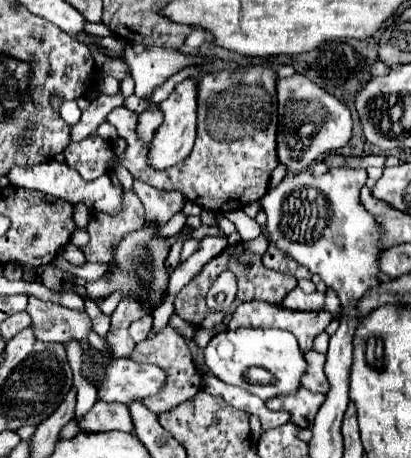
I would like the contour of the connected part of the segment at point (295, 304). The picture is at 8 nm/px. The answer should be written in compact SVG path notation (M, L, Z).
M294 290L286 294L286 298L282 300L282 306L290 310L310 310L308 296L304 292L294 292Z

